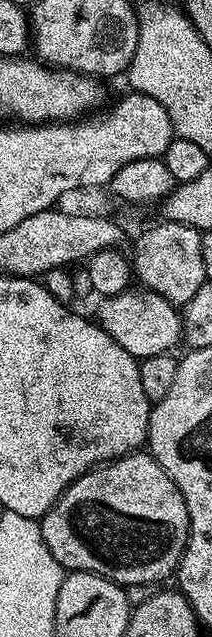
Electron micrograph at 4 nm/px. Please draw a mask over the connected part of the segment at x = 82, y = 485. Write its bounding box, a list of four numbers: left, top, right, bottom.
[40,453,190,587]

